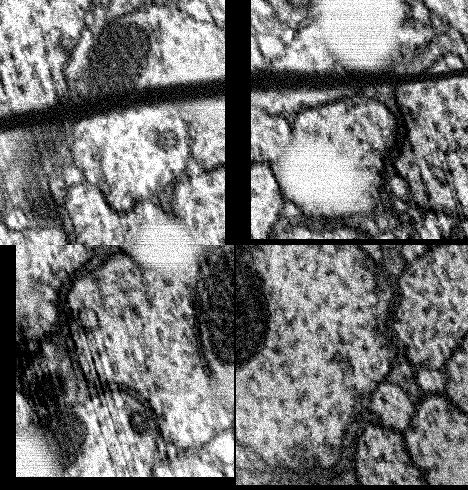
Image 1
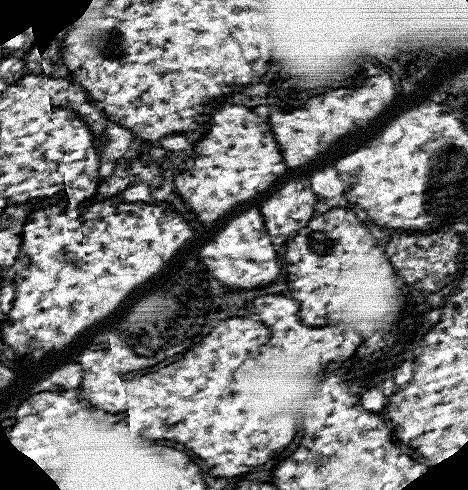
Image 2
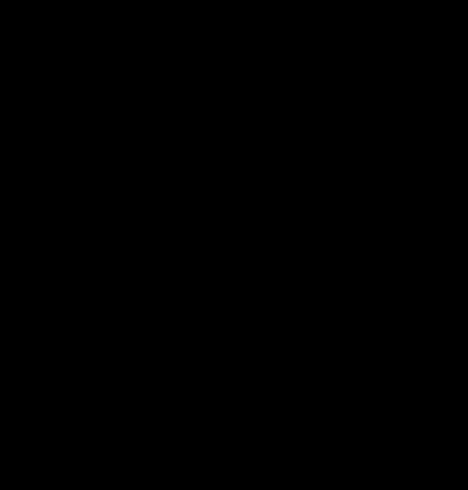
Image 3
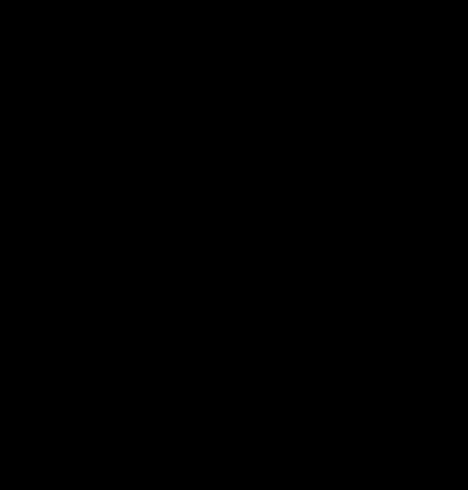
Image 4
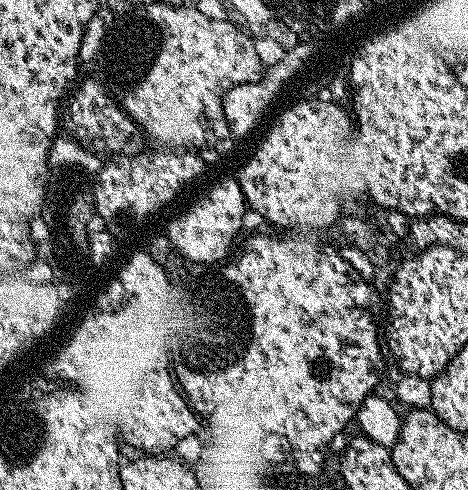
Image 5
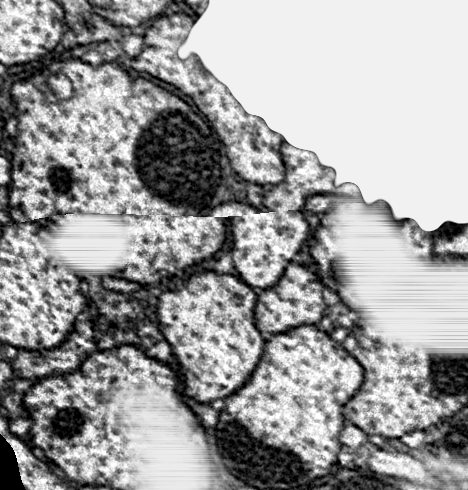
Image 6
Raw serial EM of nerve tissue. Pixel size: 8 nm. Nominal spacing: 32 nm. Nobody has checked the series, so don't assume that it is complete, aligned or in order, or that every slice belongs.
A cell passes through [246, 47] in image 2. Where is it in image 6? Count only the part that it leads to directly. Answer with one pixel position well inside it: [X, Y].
[116, 420]

